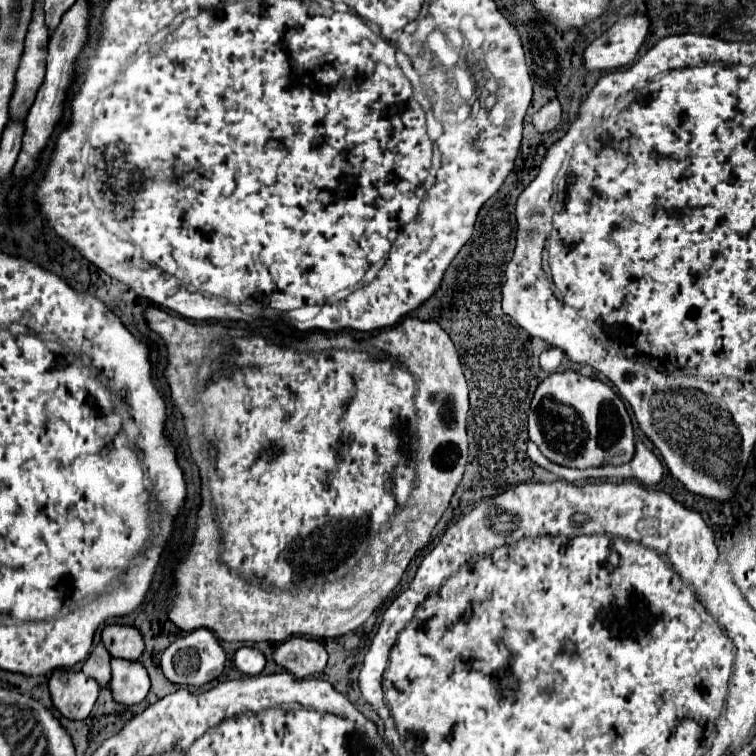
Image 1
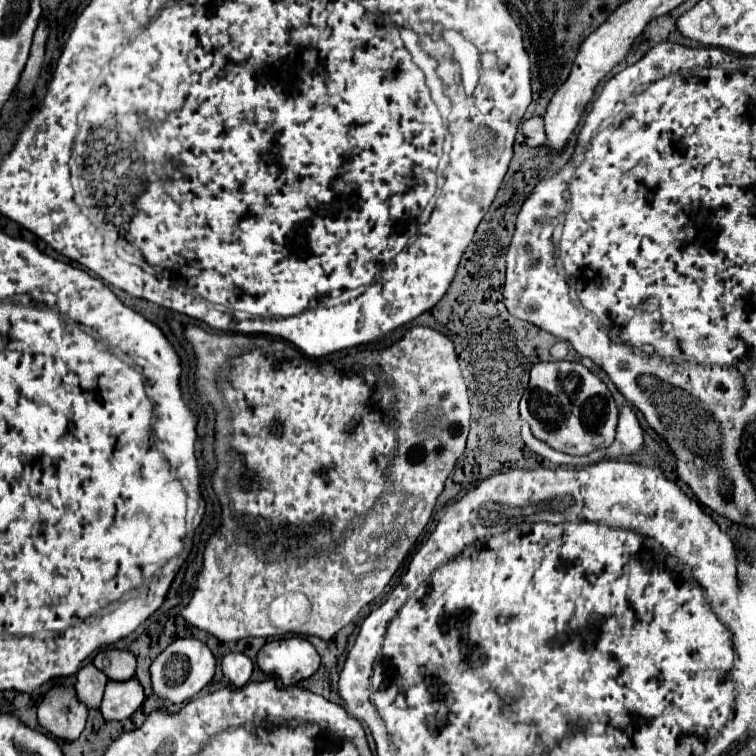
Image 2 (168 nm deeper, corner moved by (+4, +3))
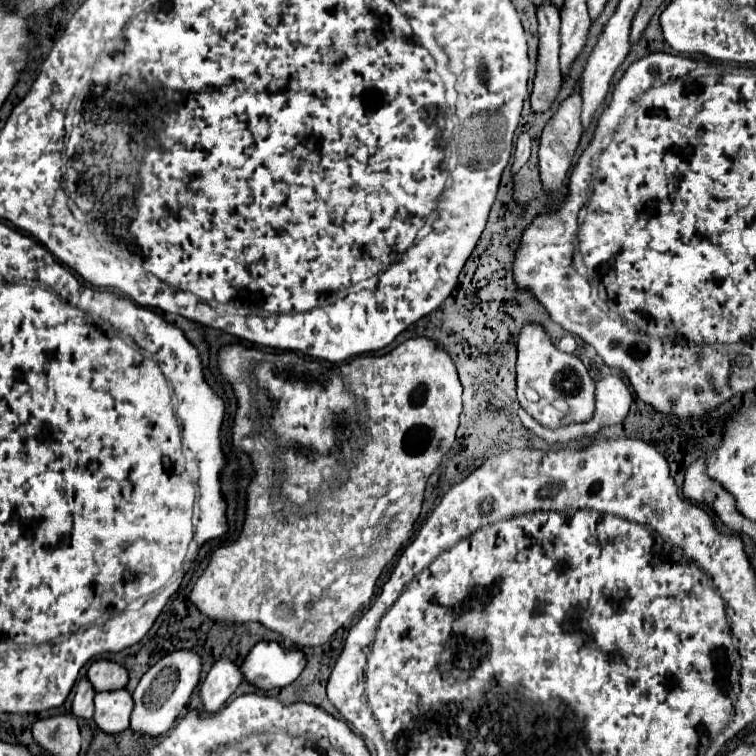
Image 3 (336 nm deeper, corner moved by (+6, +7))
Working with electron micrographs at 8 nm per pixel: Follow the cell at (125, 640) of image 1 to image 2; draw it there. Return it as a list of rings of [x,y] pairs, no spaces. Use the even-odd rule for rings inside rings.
[[[105,649],[93,659],[95,667],[101,669],[109,679],[125,681],[135,675],[135,655],[127,649]]]

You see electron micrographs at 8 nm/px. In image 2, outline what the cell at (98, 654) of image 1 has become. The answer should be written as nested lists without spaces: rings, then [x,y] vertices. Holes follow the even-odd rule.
[[[87,663],[85,667],[79,669],[77,673],[77,695],[87,707],[99,707],[101,697],[103,697],[103,687],[107,683],[107,675],[99,669],[93,667],[93,663]]]

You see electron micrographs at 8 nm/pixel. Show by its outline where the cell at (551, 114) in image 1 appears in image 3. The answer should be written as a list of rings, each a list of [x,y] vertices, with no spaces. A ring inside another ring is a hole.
[[[521,133],[517,139],[517,147],[515,147],[515,161],[511,165],[513,175],[529,161],[529,155],[531,155],[531,137],[527,133]]]

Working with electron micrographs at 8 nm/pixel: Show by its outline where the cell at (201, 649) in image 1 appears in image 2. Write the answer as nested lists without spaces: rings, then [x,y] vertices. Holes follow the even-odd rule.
[[[185,637],[173,641],[157,659],[151,663],[151,681],[153,681],[153,691],[163,697],[165,701],[171,703],[183,703],[197,695],[215,675],[215,657],[211,649],[195,639],[195,637]]]

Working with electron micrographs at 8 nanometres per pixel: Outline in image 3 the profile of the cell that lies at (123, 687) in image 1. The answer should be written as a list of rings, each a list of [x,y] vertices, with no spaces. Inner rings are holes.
[[[125,689],[105,691],[105,693],[95,695],[93,721],[107,735],[115,735],[115,733],[125,731],[129,727],[131,711],[133,711],[133,699]]]

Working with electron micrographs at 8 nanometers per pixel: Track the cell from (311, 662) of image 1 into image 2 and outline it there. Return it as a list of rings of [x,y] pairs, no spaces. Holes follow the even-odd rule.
[[[285,637],[285,639],[267,641],[257,653],[257,665],[267,675],[281,679],[283,685],[293,685],[297,681],[303,681],[303,679],[311,677],[319,669],[321,657],[319,657],[317,649],[305,637]]]

